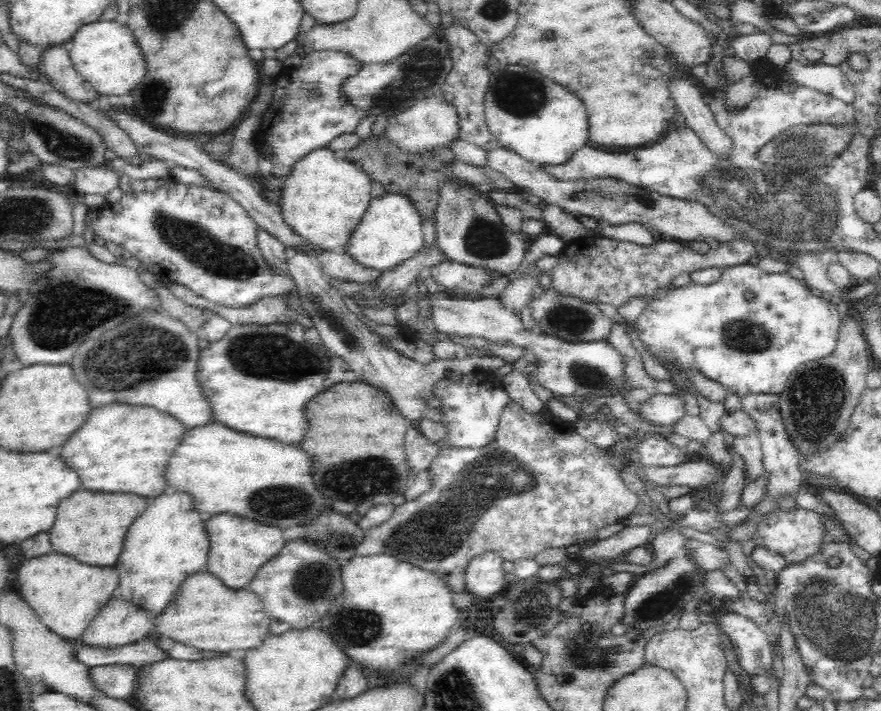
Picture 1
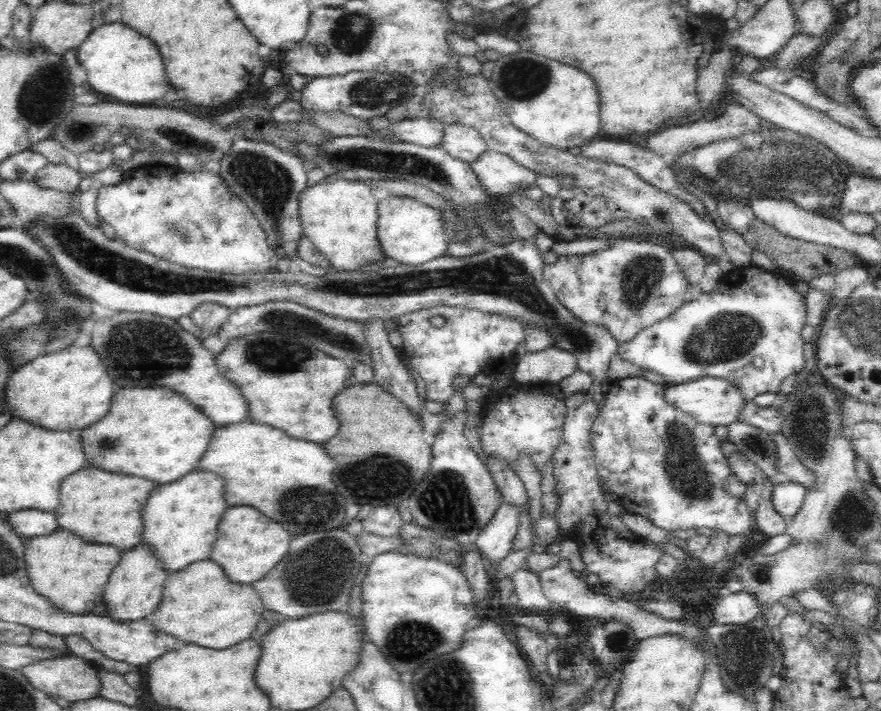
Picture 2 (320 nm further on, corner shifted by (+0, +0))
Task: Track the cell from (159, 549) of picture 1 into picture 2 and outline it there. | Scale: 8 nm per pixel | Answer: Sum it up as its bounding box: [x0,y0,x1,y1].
[141,470,226,574]

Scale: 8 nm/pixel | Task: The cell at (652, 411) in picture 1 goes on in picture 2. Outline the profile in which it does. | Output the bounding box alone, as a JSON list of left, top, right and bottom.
[665,376,744,427]

